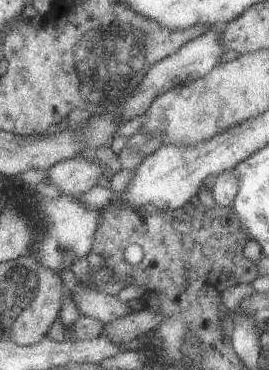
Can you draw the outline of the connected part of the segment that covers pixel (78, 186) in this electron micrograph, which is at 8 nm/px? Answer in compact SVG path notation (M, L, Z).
M77 154L75 157L49 166L45 172L44 182L57 185L64 195L76 196L95 186L97 179L103 175L105 165Z

